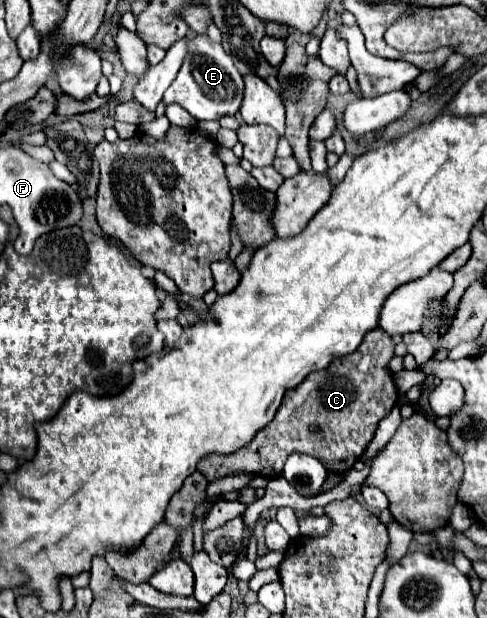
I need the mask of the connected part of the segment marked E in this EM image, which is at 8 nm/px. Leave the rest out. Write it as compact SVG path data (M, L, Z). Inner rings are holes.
M198 34L190 38L188 56L184 58L184 64L176 80L164 92L164 102L180 104L196 120L220 120L220 116L226 114L234 116L238 112L242 96L244 96L244 78L232 64L232 58L224 52L220 44L212 42L208 34Z

